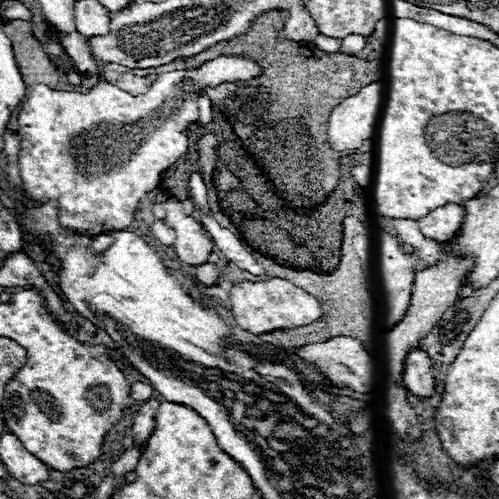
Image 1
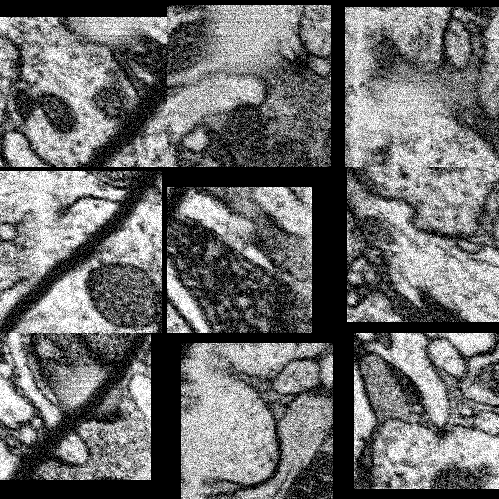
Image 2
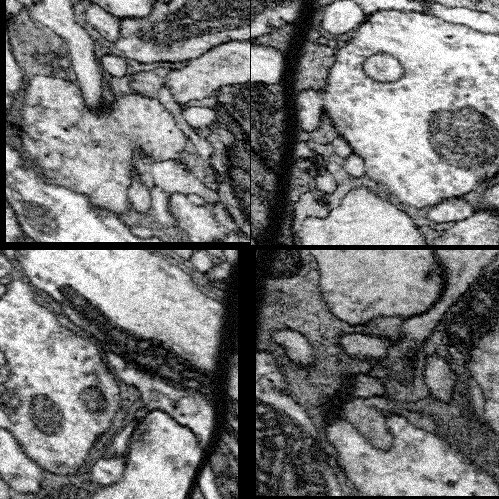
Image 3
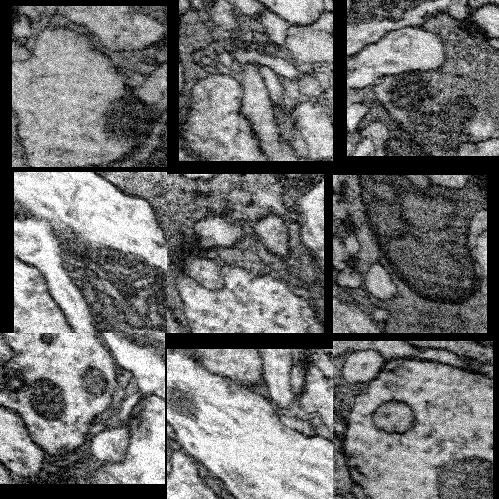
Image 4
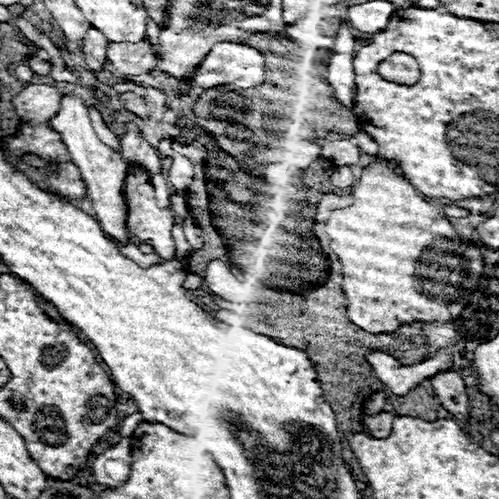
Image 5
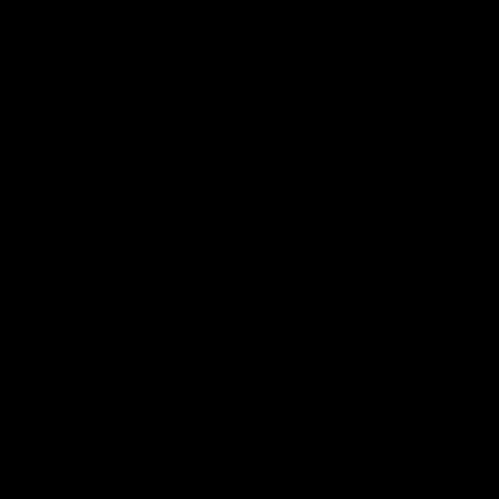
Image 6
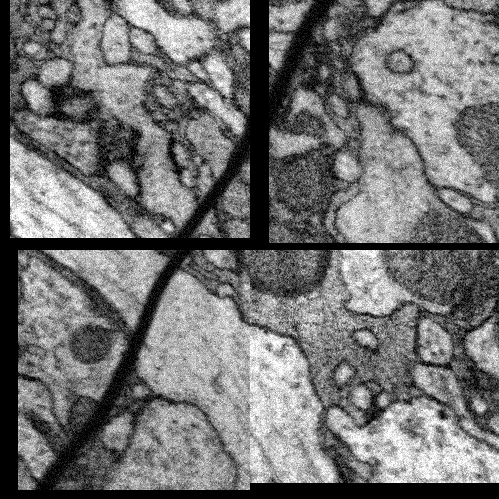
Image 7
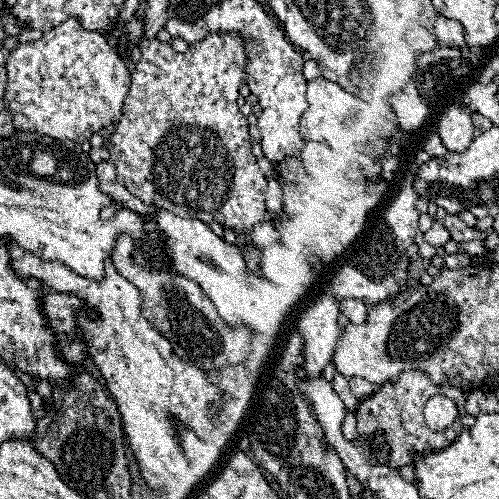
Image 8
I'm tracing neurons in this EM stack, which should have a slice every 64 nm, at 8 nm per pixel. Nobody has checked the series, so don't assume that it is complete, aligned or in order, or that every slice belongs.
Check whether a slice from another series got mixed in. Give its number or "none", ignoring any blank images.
8

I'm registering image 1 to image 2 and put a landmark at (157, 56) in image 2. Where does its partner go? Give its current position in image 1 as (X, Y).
(143, 346)

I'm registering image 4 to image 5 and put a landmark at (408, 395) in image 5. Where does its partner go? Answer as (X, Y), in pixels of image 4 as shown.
(231, 243)

